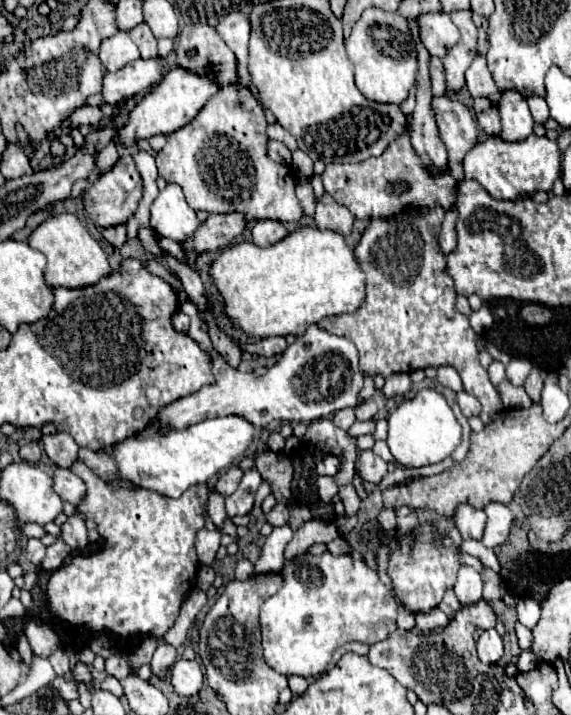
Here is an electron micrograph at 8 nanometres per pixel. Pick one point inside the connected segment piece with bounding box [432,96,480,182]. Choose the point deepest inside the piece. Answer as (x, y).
(459, 131)

